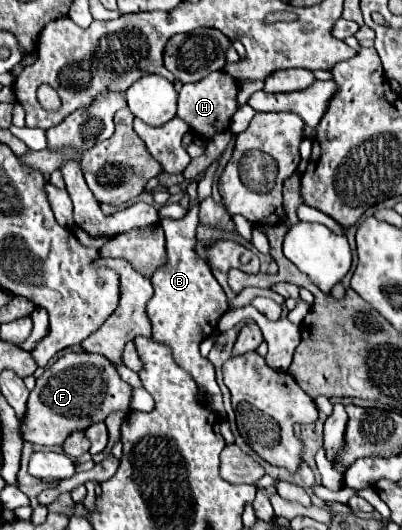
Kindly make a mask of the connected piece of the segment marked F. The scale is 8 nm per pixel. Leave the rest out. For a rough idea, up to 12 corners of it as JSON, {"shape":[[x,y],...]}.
{"shape":[[64,353],[38,379],[22,435],[62,445],[130,413],[132,387],[100,353]]}

